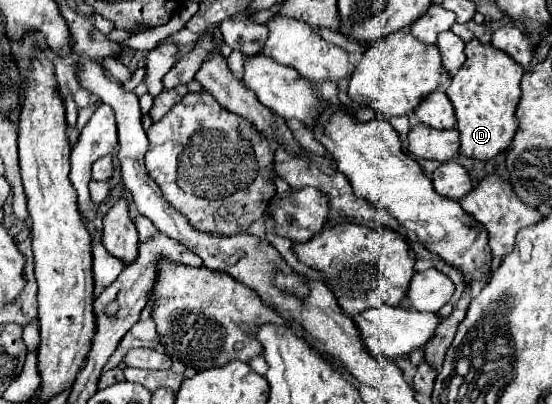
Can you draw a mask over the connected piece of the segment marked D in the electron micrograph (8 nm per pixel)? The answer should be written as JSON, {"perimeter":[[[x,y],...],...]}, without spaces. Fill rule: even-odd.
{"perimeter":[[[503,25],[493,33],[491,45],[483,45],[477,39],[471,39],[465,47],[467,61],[463,67],[453,75],[451,85],[445,89],[447,97],[451,99],[455,107],[455,117],[457,117],[457,131],[461,135],[461,149],[459,153],[473,157],[473,159],[491,159],[499,151],[505,151],[509,143],[513,141],[517,123],[515,123],[515,107],[521,97],[519,81],[523,75],[521,65],[531,63],[531,53],[533,45],[531,41],[515,27],[515,25]]]}

